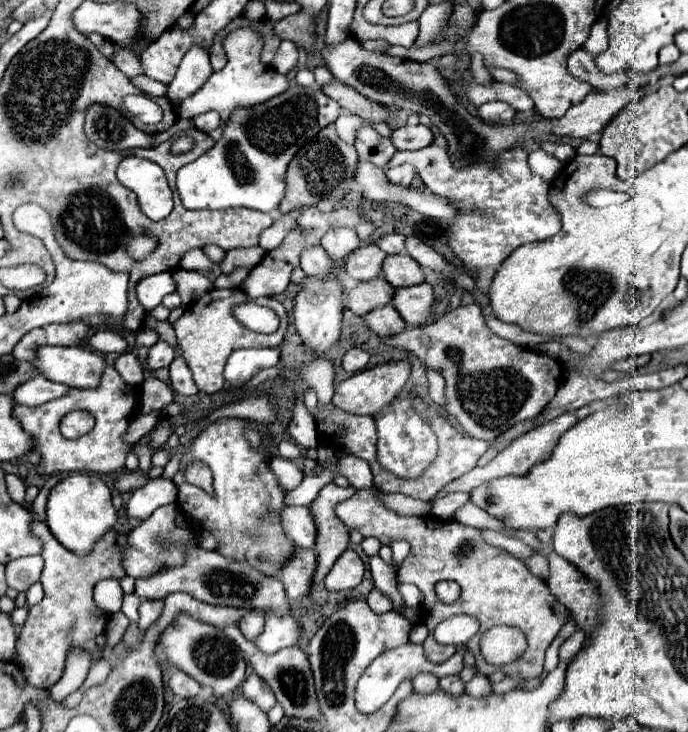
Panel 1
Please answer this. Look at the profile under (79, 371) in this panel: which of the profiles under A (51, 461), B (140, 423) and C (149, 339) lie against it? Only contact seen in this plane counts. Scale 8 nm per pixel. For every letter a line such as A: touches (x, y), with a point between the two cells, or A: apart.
A: touches (91, 387)
B: apart
C: apart

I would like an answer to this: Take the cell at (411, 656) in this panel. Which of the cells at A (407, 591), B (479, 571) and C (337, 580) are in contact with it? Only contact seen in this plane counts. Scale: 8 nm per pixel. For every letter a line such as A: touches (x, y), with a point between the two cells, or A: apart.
A: apart
B: touches (431, 660)
C: apart

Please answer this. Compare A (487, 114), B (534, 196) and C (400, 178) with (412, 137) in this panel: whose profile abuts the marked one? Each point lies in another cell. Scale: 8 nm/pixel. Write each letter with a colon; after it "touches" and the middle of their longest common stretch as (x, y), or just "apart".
A: apart
B: touches (415, 149)
C: apart

